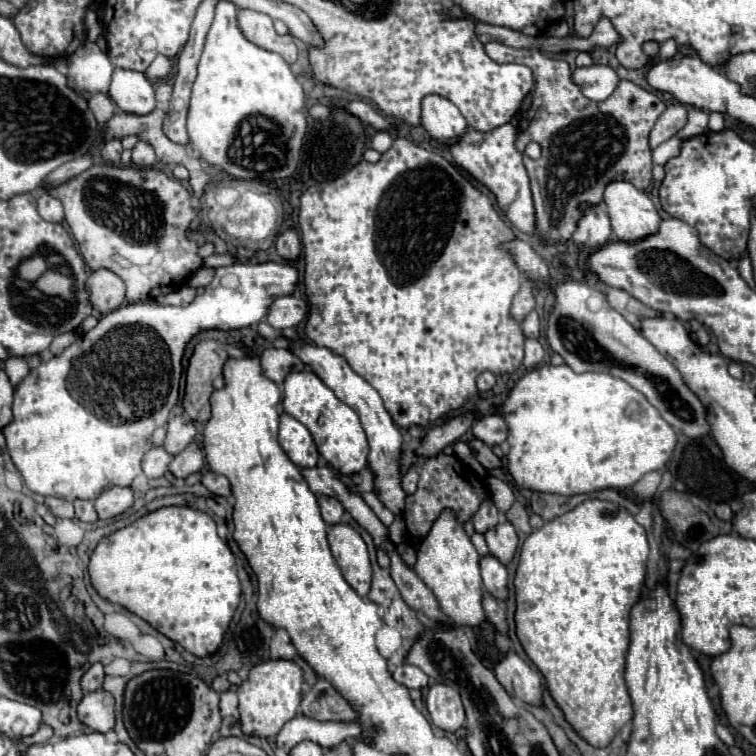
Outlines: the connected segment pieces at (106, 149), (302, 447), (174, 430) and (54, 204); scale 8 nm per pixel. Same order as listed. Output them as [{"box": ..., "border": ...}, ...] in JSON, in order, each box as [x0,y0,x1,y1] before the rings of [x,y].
[{"box":[101,138,121,164],"border":[[[113,138],[113,140],[107,140],[101,148],[101,156],[105,162],[111,162],[111,164],[119,164],[121,162],[121,140],[119,138]]]},{"box":[279,414,319,468],"border":[[[281,414],[279,444],[285,450],[285,454],[291,458],[291,462],[295,462],[299,468],[317,466],[319,452],[309,430],[289,414]]]},{"box":[165,416,197,456],"border":[[[187,416],[171,418],[167,424],[167,438],[165,438],[167,452],[173,456],[179,454],[183,448],[187,448],[193,442],[195,434],[197,434],[195,424]]]},{"box":[37,192,65,224],"border":[[[41,192],[37,196],[37,204],[39,204],[39,214],[43,220],[53,222],[53,224],[61,224],[65,220],[65,212],[59,200],[55,200],[53,196],[49,196],[47,192]]]}]

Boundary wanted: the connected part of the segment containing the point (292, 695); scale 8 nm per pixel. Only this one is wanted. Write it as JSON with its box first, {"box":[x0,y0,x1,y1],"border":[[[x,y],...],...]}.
{"box":[239,660,303,738],"border":[[[265,660],[251,668],[249,678],[239,686],[239,712],[241,728],[247,736],[269,738],[275,736],[285,722],[289,722],[301,704],[303,670],[291,660]]]}

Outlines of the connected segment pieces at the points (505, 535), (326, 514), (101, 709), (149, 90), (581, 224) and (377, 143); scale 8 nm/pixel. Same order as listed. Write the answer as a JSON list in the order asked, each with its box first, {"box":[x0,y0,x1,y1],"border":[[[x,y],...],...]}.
[{"box":[485,522,517,564],"border":[[[501,522],[495,528],[485,532],[485,540],[489,546],[489,552],[497,556],[503,564],[509,564],[517,550],[517,532],[511,522]]]},{"box":[317,496,345,526],"border":[[[319,496],[317,500],[319,500],[321,516],[323,516],[323,520],[325,520],[329,526],[335,526],[335,524],[339,524],[339,522],[343,520],[345,510],[343,510],[343,506],[339,504],[339,500],[329,498],[329,496]]]},{"box":[79,690,115,732],"border":[[[95,690],[83,696],[79,708],[79,720],[95,732],[109,732],[115,728],[115,700],[105,690]]]},{"box":[109,68,155,114],"border":[[[115,68],[109,96],[119,110],[129,114],[147,114],[155,108],[153,84],[143,72],[137,70]]]},{"box":[573,204,611,248],"border":[[[581,204],[579,210],[581,218],[577,222],[577,230],[573,232],[573,242],[589,248],[605,244],[611,236],[611,224],[603,204]]]},{"box":[371,132,391,152],"border":[[[377,132],[373,138],[371,138],[371,148],[377,150],[377,152],[385,152],[387,148],[391,148],[391,134],[389,132]]]}]

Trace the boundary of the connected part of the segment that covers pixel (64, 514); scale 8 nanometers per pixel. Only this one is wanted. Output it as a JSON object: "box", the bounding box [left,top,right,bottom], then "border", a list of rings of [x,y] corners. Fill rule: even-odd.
{"box":[45,498,75,518],"border":[[[45,498],[45,504],[55,514],[55,518],[75,518],[73,504],[63,498]]]}

